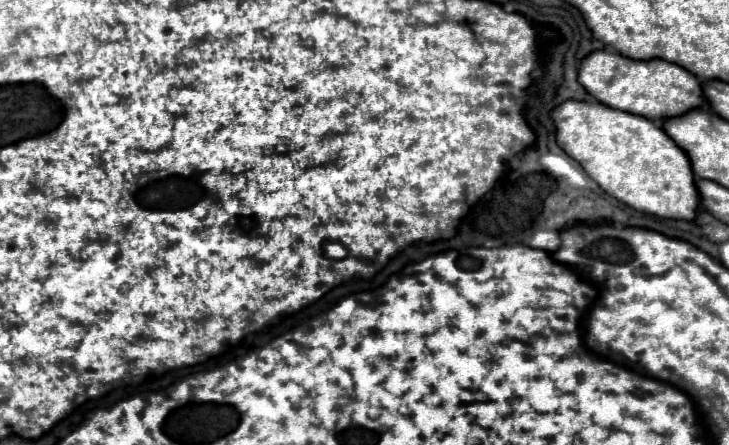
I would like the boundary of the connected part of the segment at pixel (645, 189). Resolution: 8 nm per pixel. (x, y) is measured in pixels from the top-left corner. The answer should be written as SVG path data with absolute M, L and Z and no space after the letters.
M568 99L554 107L550 111L550 117L556 125L556 143L560 149L564 149L572 159L576 159L582 169L612 197L618 201L656 217L668 217L668 219L686 219L692 221L696 217L696 207L700 203L700 197L696 193L694 185L694 173L690 169L690 161L686 153L664 133L660 125L654 121L632 115L620 109L612 109L602 103L588 103Z

